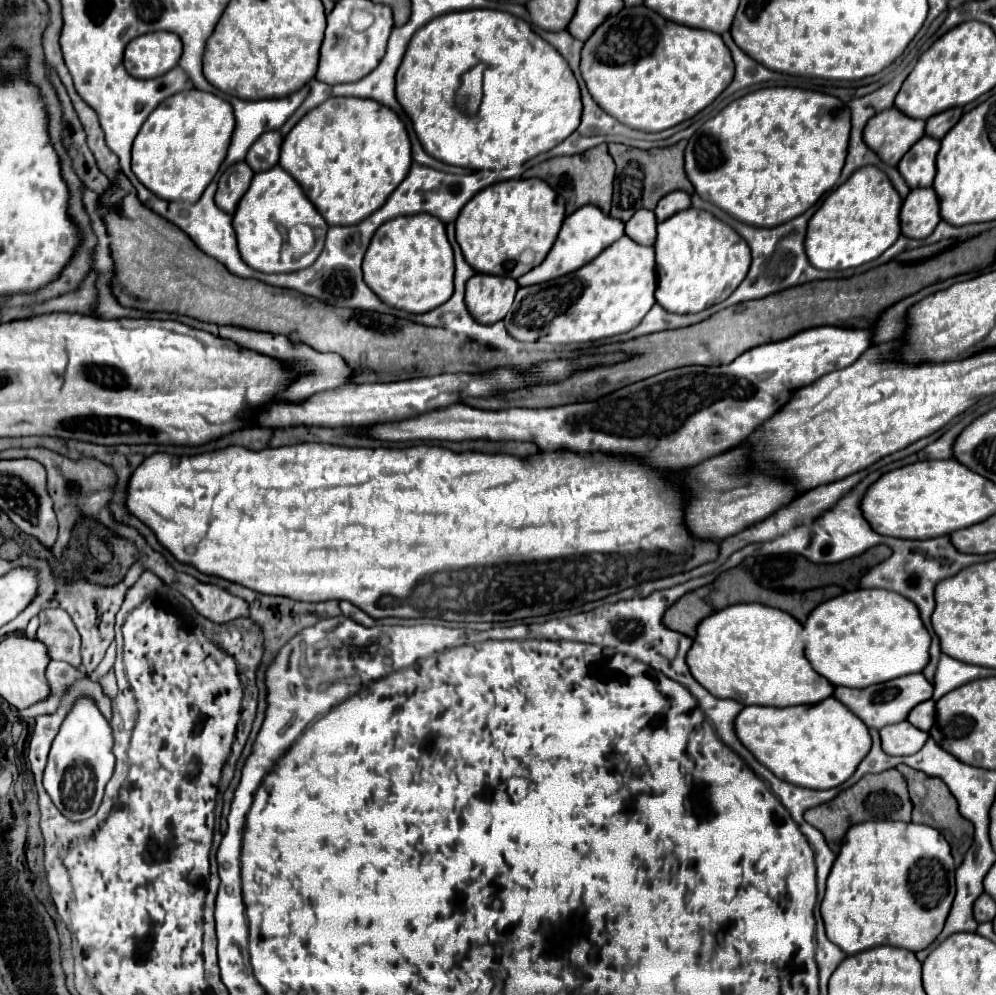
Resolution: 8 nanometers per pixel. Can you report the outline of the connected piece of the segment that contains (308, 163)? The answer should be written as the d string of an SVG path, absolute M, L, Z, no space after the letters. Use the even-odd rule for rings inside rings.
M330 96L284 138L280 166L304 188L330 226L352 226L374 214L408 176L412 146L400 116L370 98Z

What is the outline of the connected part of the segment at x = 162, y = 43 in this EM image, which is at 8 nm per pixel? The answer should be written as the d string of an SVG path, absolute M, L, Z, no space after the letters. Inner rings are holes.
M148 32L134 38L124 52L124 66L134 78L156 78L172 70L182 56L182 40L172 32Z

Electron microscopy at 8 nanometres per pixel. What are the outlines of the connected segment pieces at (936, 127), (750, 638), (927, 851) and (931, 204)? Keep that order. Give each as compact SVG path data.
M956 108L956 112L944 112L944 116L932 116L932 120L926 120L926 134L930 138L944 138L944 134L960 120L962 108Z
M736 604L704 618L698 626L698 636L688 652L688 666L692 676L716 698L732 698L744 706L798 706L816 704L834 694L834 686L812 670L804 654L804 626L784 610L764 604Z
M862 822L854 824L844 840L844 846L832 866L826 882L826 896L820 912L826 926L826 936L846 954L858 954L874 946L898 946L910 952L928 948L942 932L948 918L956 884L954 858L946 838L930 826L906 822Z
M932 188L910 190L900 208L902 234L914 240L928 238L940 222L938 198Z

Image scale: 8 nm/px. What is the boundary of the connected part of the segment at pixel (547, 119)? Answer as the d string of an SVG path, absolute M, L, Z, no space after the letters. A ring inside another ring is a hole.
M472 9L450 12L430 20L412 36L404 60L396 74L396 96L414 124L414 132L422 148L440 162L472 168L472 170L502 170L522 166L526 160L552 150L566 140L580 124L582 96L578 80L568 62L552 44L538 36L532 26L508 12L494 9ZM476 64L486 64L484 94L476 114L468 116L458 108L456 92L462 84L462 74Z

